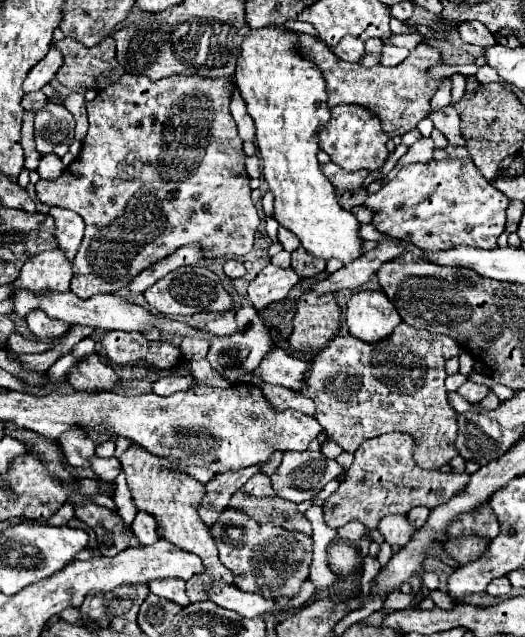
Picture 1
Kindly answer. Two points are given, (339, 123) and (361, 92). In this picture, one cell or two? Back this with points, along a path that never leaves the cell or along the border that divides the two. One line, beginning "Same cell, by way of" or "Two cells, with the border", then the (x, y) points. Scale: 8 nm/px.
Two cells, with the border (331, 109), (334, 106), (350, 104), (359, 104), (364, 108), (370, 108), (380, 118), (382, 130), (389, 138)

